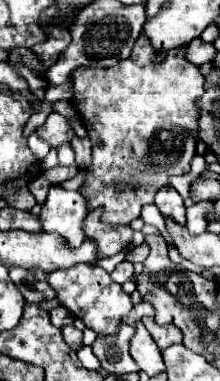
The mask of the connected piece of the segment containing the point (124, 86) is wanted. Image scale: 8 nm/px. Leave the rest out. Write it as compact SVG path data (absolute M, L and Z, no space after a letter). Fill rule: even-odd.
M144 34L136 40L132 56L118 62L114 68L102 68L102 70L78 68L74 72L74 96L70 102L80 114L82 124L86 126L86 132L92 140L92 164L86 168L86 180L80 186L80 192L86 194L90 212L102 208L100 214L102 222L112 226L122 226L140 217L142 206L154 202L156 192L160 188L170 186L168 166L176 166L178 170L182 170L182 174L190 172L190 160L194 156L194 144L198 132L196 98L200 96L200 92L204 92L204 76L200 74L198 66L190 64L184 58L184 48L158 54L154 52L150 40ZM150 162L162 168L154 168ZM134 204L138 204L138 214L132 212Z

